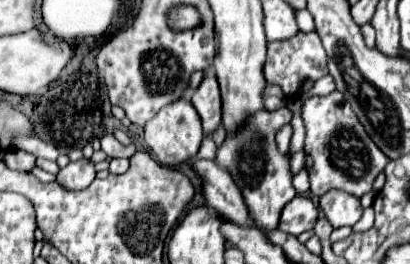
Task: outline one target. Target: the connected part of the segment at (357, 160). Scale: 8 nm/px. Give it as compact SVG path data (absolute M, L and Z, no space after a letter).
M334 91L326 97L306 100L302 107L302 119L306 129L306 171L310 177L312 195L320 197L328 189L342 189L356 197L368 193L374 177L386 167L388 157L368 137L342 93Z

